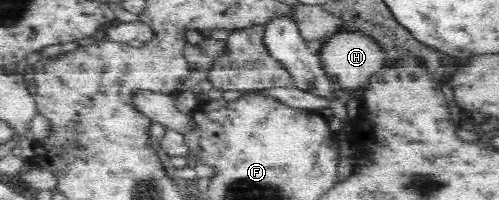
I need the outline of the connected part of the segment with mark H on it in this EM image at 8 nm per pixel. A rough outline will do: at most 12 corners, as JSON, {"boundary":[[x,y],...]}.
{"boundary":[[342,27],[318,52],[354,91],[388,62],[369,34]]}

